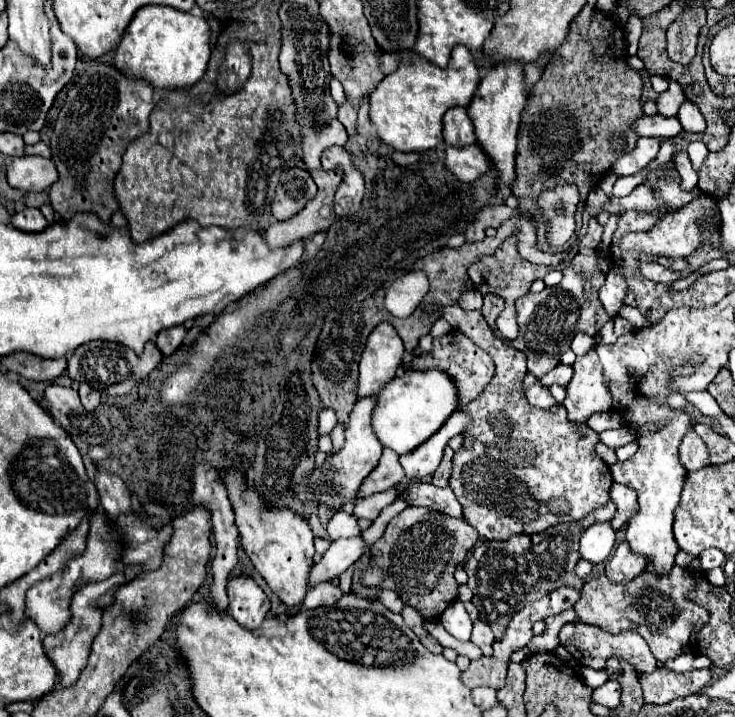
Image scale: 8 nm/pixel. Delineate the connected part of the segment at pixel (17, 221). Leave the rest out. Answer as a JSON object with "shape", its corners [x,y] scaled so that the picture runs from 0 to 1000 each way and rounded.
{"shape":[[[31,290],[18,298],[15,312],[31,324],[56,324],[64,318],[64,307],[53,290]]]}

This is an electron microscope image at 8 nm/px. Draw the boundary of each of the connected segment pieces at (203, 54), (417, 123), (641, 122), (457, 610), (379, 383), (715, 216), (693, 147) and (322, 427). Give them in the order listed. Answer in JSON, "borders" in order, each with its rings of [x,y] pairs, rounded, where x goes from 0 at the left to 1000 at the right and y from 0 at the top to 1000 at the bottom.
{"borders":[[[[195,8],[184,17],[159,61],[154,89],[176,109],[197,112],[214,126],[254,123],[273,112],[282,98],[282,86],[287,81],[284,50],[287,42],[279,25],[227,8]]],[[[619,64],[619,70],[614,73],[608,95],[597,95],[597,92],[581,86],[565,70],[535,70],[535,73],[543,73],[543,78],[546,78],[543,92],[535,103],[524,106],[516,114],[516,120],[510,123],[510,128],[505,131],[505,156],[502,156],[505,170],[507,170],[516,192],[524,201],[529,201],[532,206],[537,206],[540,212],[576,212],[576,209],[592,206],[595,201],[603,198],[603,190],[600,190],[600,165],[603,165],[603,159],[614,148],[635,151],[644,131],[646,131],[646,120],[652,120],[654,100],[646,92],[646,81],[633,64]]],[[[899,159],[875,162],[861,173],[861,179],[869,190],[894,190],[894,192],[918,192],[921,187],[929,184],[929,176],[921,167],[921,162],[905,165]]],[[[619,837],[619,840],[614,840],[614,845],[608,845],[608,851],[600,856],[600,870],[622,893],[635,895],[641,890],[644,868],[641,868],[641,862],[638,862],[627,837]]],[[[529,449],[516,452],[499,471],[499,483],[488,505],[488,552],[513,552],[518,541],[537,527],[546,499],[548,477]]],[[[954,273],[948,279],[943,279],[940,285],[935,285],[927,293],[918,296],[907,296],[886,321],[880,324],[859,324],[850,326],[842,338],[842,346],[848,351],[878,351],[878,354],[888,354],[888,357],[905,357],[905,360],[937,360],[943,354],[943,349],[951,343],[954,338],[954,324],[948,315],[948,307],[956,304],[965,315],[978,312],[978,293],[976,293],[976,282],[965,273]]],[[[944,197],[936,204],[935,212],[943,229],[943,234],[950,240],[956,229],[956,223],[959,223],[965,213],[963,206],[955,197]]],[[[450,569],[439,570],[433,583],[433,603],[434,608],[439,608],[439,605],[450,605],[450,600],[453,600],[453,594],[459,591],[459,580],[456,573],[450,572]]]]}

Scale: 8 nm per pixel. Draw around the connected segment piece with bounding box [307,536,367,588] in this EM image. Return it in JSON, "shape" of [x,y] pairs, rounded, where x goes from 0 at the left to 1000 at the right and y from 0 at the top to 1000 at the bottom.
{"shape":[[[491,748],[464,750],[464,753],[450,756],[450,762],[439,773],[439,778],[423,789],[423,801],[420,801],[418,815],[426,820],[437,812],[450,812],[464,798],[469,798],[478,787],[483,787],[497,770],[499,767],[497,767]]]}

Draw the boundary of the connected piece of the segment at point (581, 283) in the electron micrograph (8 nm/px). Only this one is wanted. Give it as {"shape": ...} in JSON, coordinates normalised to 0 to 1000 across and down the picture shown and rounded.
{"shape":[[[790,346],[790,349],[780,357],[777,368],[774,368],[771,374],[766,374],[766,391],[763,391],[758,399],[741,402],[741,404],[733,407],[733,410],[720,407],[720,410],[714,410],[712,416],[703,418],[703,424],[701,424],[701,427],[703,427],[703,441],[701,441],[701,444],[703,444],[703,449],[706,449],[706,471],[703,471],[701,477],[695,477],[695,480],[698,480],[703,488],[714,491],[714,497],[717,497],[717,513],[720,513],[720,519],[722,519],[728,527],[739,527],[747,516],[752,516],[755,508],[761,508],[763,494],[777,483],[777,474],[782,471],[785,463],[796,463],[796,466],[801,466],[801,469],[812,469],[812,463],[829,449],[829,441],[823,438],[820,427],[818,427],[815,418],[812,418],[812,404],[820,399],[820,393],[823,393],[823,385],[820,385],[820,382],[815,379],[815,374],[812,374],[810,349],[807,349],[807,346]]]}

